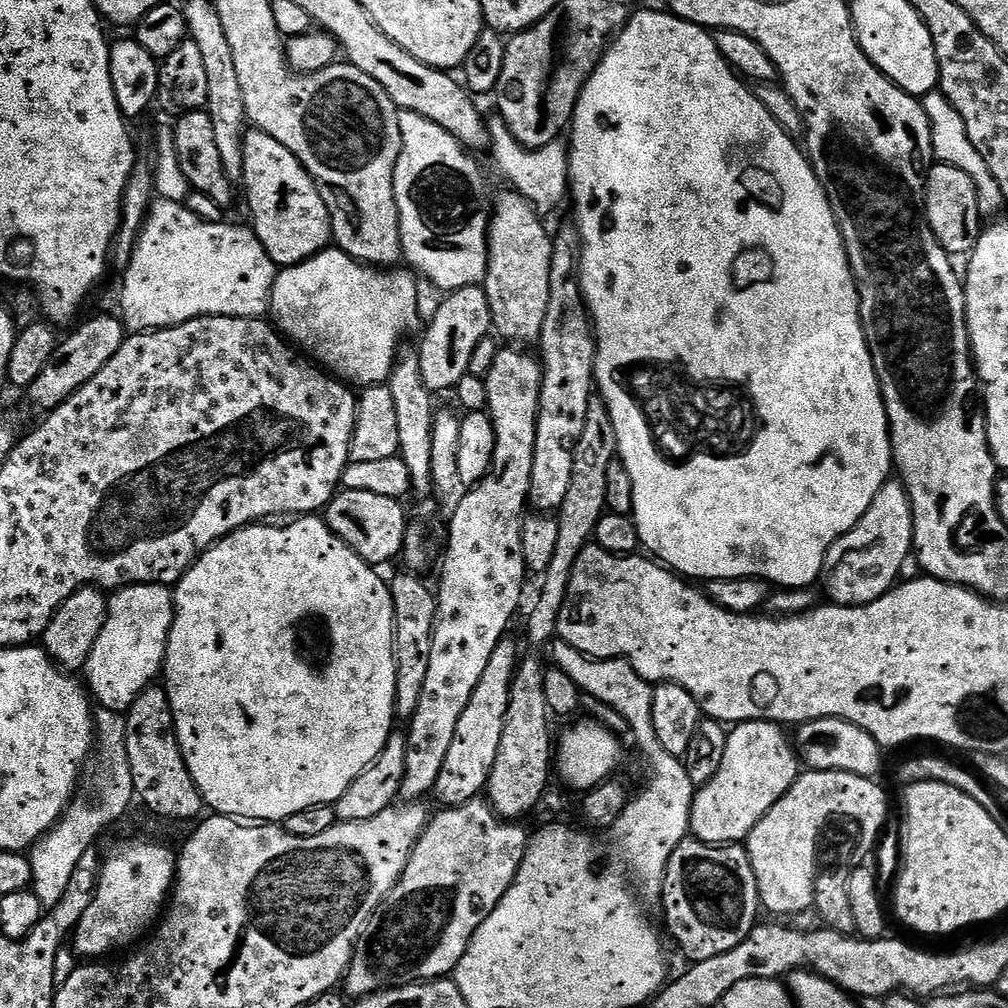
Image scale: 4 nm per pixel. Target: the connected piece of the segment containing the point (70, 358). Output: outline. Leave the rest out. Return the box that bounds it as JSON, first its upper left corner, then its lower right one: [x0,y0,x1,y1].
[26,316,126,410]

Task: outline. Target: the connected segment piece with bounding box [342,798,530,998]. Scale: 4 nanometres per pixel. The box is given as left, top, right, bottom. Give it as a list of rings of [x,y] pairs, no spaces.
[[[484,798],[471,800],[457,808],[445,807],[440,811],[444,812],[438,813],[437,816],[435,813],[429,819],[426,830],[418,838],[418,842],[406,862],[406,870],[401,874],[400,881],[396,883],[394,890],[390,890],[390,894],[384,899],[382,910],[373,916],[368,928],[356,944],[356,953],[352,956],[348,973],[344,975],[342,981],[343,987],[348,987],[349,993],[347,992],[347,995],[349,997],[352,995],[352,998],[363,998],[372,996],[375,992],[382,992],[385,988],[401,988],[407,984],[419,984],[426,980],[451,977],[455,973],[458,962],[462,962],[462,954],[466,954],[466,946],[470,946],[470,938],[474,938],[478,926],[482,926],[482,922],[486,922],[486,918],[490,918],[494,906],[498,906],[498,902],[502,902],[506,890],[510,890],[510,886],[522,866],[522,858],[524,852],[528,849],[530,839],[530,832],[523,828],[523,823],[501,820],[496,815],[495,810],[492,809],[491,804]]]

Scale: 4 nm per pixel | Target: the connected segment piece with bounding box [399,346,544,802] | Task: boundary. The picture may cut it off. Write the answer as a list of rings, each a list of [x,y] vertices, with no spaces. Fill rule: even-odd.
[[[516,346],[501,347],[486,377],[486,411],[496,431],[496,456],[487,476],[465,491],[462,502],[458,502],[458,510],[450,514],[448,554],[436,592],[430,670],[426,673],[426,686],[422,686],[418,710],[410,718],[412,725],[406,728],[406,778],[399,794],[404,802],[423,801],[423,796],[435,789],[458,718],[462,718],[462,710],[470,706],[470,694],[474,694],[474,686],[478,686],[482,674],[486,674],[494,646],[505,639],[507,632],[504,631],[520,608],[526,577],[522,530],[526,519],[524,511],[530,508],[528,495],[534,470],[540,383],[544,377],[541,361],[528,352],[531,351]]]

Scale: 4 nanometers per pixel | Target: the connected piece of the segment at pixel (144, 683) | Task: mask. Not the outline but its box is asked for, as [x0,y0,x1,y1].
[82,584,175,713]

